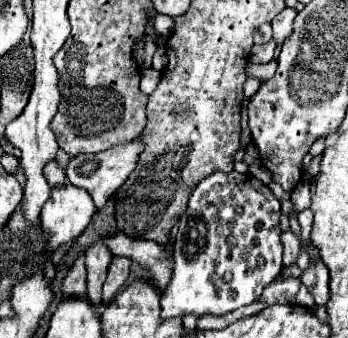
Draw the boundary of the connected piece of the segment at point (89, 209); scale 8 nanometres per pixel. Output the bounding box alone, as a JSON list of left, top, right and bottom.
[41,184,95,282]

